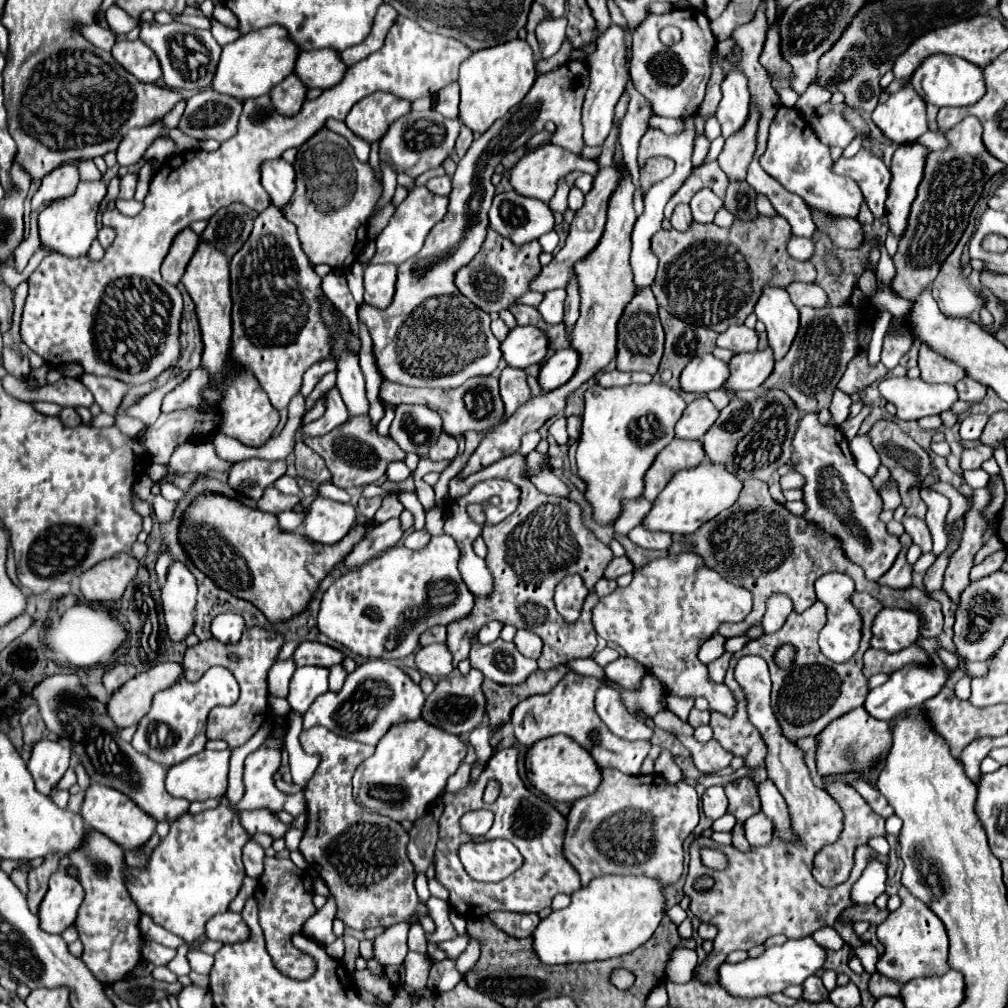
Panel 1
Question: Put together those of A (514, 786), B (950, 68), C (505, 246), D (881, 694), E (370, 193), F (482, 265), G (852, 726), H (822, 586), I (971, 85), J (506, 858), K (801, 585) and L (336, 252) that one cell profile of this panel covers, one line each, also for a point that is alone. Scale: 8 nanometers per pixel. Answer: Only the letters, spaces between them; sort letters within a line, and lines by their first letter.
A
B I
C F
D
E L
G
H
J
K

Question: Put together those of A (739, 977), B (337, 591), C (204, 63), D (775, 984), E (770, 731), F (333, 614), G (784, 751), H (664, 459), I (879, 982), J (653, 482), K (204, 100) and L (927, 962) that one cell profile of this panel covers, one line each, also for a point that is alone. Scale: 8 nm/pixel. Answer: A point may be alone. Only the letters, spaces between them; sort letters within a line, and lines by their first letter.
A D
B F
C
E G
H J
I
K
L

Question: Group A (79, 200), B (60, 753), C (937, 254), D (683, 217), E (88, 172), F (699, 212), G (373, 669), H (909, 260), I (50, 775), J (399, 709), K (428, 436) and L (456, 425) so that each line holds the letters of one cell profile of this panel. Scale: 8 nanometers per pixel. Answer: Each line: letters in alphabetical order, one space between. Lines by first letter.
A
B I
C H
D
E
F
G J
K
L

